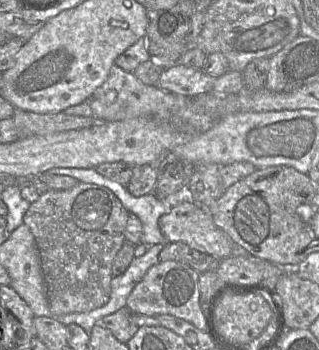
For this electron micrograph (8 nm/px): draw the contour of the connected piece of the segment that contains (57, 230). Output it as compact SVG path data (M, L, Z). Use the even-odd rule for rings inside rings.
M83 182L66 190L49 189L31 203L23 224L29 227L35 238L49 309L54 316L89 312L109 301L112 262L126 241L124 233L129 213L111 190Z

